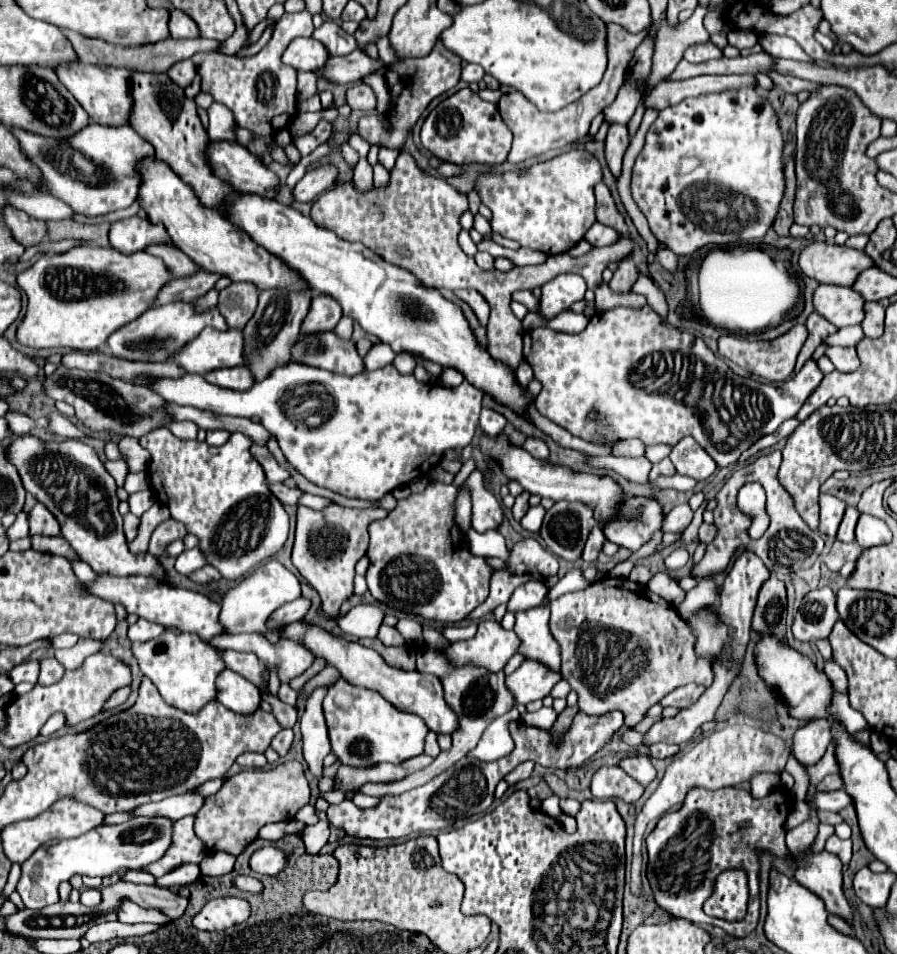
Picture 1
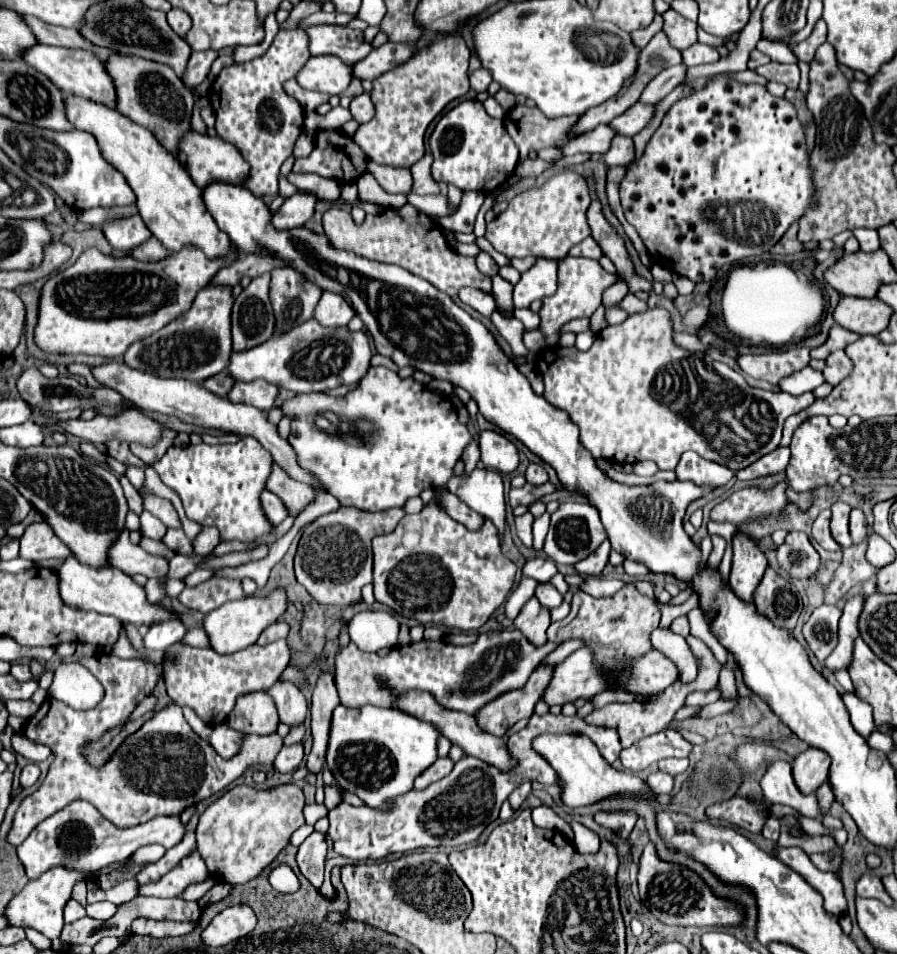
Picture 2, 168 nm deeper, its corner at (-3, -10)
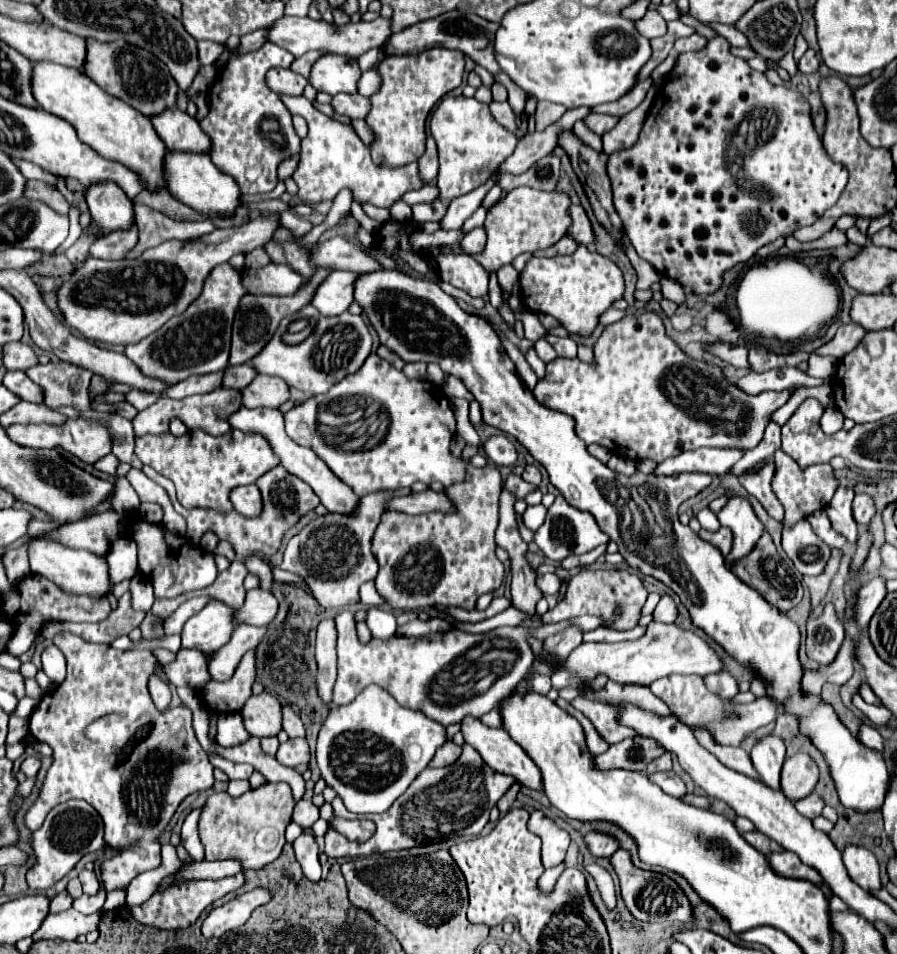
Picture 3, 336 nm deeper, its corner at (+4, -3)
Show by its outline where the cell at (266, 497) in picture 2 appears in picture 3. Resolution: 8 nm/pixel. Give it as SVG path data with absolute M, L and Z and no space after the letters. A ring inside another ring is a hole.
M255 484L233 488L231 500L233 500L233 508L245 518L255 518L261 514L263 500L261 500L261 492Z

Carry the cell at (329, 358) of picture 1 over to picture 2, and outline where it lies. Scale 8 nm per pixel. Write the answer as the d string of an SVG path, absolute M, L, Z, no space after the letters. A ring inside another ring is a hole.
M308 319L308 323L302 323L284 335L274 335L270 341L254 349L232 353L228 371L236 381L266 379L294 393L320 393L338 385L356 385L366 375L370 359L370 339L364 331L350 331L348 327L322 327L316 319ZM334 351L350 351L340 371L334 371Z

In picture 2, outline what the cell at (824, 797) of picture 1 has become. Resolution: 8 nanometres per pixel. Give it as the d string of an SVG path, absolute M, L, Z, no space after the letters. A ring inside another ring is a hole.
M776 761L772 763L762 781L760 787L764 791L764 799L768 803L780 803L780 805L790 805L796 811L800 811L806 817L818 819L820 817L820 807L816 803L814 795L802 795L792 779L790 763L788 761Z

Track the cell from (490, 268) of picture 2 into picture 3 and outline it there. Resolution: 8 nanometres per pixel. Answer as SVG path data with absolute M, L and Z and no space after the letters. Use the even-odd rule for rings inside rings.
M475 228L475 230L467 232L465 238L461 240L461 250L463 250L465 254L477 256L477 254L481 254L483 248L485 248L485 238L487 238L487 236L485 236L485 230L483 230L483 228Z

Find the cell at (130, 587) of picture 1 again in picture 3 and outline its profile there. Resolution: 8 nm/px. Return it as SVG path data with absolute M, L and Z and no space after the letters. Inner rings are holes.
M33 538L29 542L29 564L33 574L47 576L53 584L57 584L61 590L69 594L87 594L91 598L107 598L113 590L111 578L109 578L109 566L107 560L101 556L95 556L87 550L73 550L67 546L61 546L57 542L49 542L43 538Z

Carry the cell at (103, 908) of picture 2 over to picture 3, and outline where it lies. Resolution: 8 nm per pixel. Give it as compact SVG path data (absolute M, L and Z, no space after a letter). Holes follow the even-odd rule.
M101 888L101 892L95 894L95 896L85 896L83 894L81 898L77 898L73 902L73 908L79 910L81 914L95 914L95 912L101 912L103 904L105 904L105 890Z

